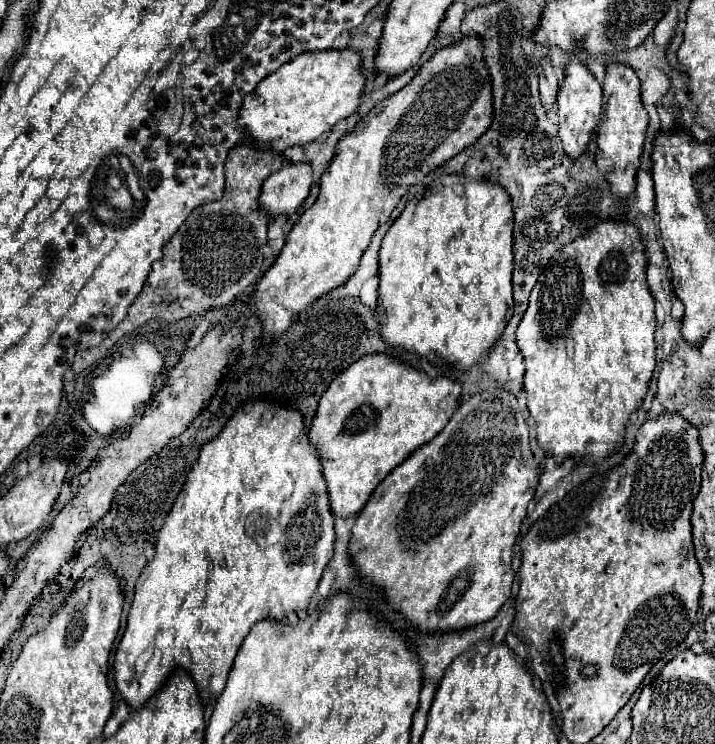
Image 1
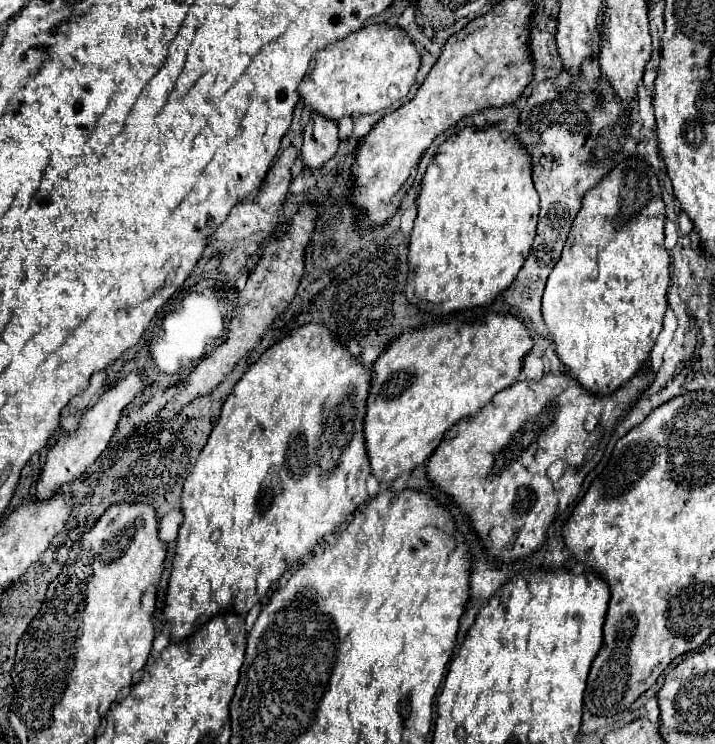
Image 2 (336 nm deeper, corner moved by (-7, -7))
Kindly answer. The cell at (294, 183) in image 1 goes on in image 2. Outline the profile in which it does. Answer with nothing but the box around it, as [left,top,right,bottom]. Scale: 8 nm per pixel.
[301,115,337,171]

